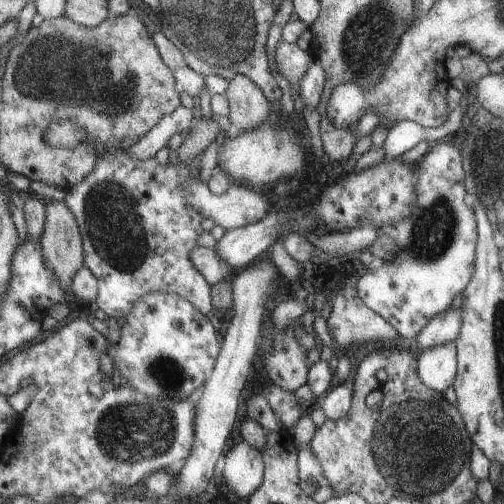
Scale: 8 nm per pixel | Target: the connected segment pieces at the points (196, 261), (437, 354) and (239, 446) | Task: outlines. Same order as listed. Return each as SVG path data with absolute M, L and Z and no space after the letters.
M199 247L191 250L190 258L192 265L201 272L203 278L211 285L229 278L233 274L232 266L223 262L216 250L211 247Z
M445 341L415 353L418 377L427 387L442 393L448 386L452 386L456 375L454 341Z
M247 441L237 442L224 454L222 465L223 486L234 496L248 498L262 484L265 463L262 453Z

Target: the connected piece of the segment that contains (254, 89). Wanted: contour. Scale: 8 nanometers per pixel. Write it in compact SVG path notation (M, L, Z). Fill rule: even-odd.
M234 74L228 79L228 87L224 93L229 109L227 118L233 132L261 127L271 120L274 112L271 104L250 78Z

